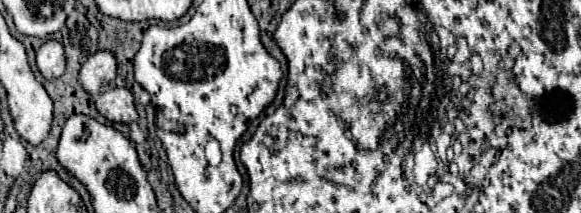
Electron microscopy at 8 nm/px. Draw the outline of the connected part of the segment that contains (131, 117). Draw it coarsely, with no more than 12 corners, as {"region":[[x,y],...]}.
{"region":[[109,88],[95,100],[111,122],[135,122],[129,88]]}

